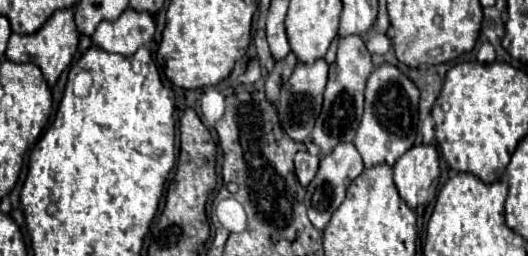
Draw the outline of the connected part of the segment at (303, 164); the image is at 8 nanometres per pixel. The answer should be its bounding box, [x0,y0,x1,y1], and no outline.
[295,151,319,187]

